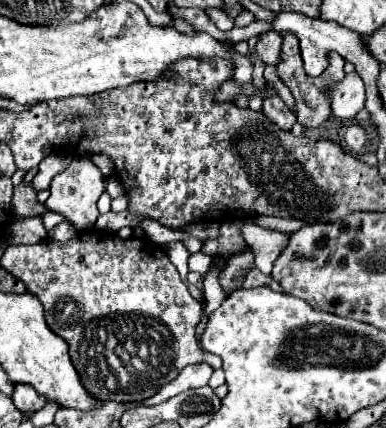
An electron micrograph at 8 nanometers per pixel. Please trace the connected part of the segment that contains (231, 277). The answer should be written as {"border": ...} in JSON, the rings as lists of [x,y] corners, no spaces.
{"border":[[[244,246],[244,250],[232,254],[228,260],[226,260],[226,266],[224,270],[220,272],[220,288],[230,294],[238,288],[242,288],[242,282],[246,278],[246,274],[254,268],[254,252],[250,246]]]}

